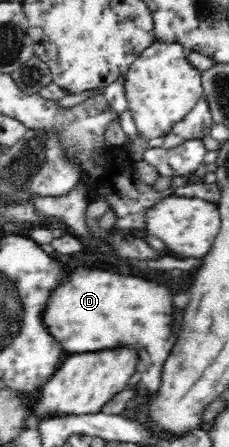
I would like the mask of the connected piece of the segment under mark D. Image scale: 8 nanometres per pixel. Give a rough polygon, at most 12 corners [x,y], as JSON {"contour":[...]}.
{"contour":[[72,271],[46,327],[70,353],[126,347],[154,392],[176,341],[172,291]]}

